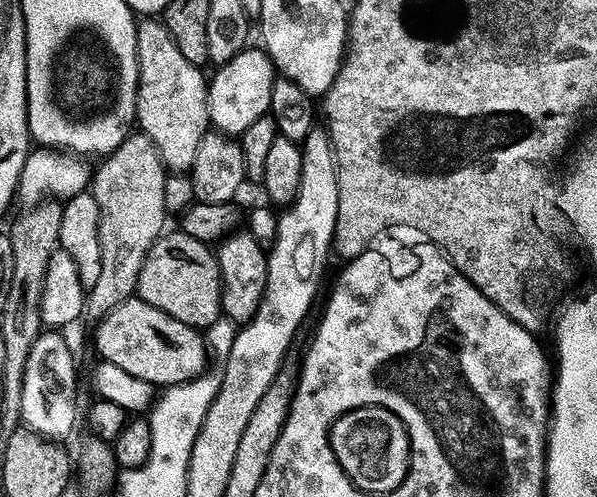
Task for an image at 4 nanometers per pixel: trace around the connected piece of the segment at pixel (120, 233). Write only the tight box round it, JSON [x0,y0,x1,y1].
[85,132,168,320]

